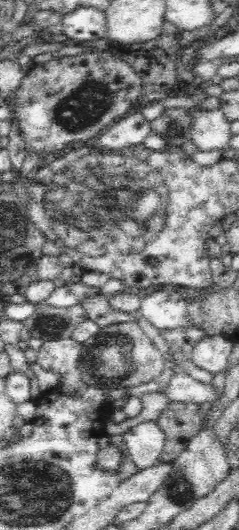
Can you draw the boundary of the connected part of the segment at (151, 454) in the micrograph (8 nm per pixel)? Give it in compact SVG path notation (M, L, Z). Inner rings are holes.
M157 421L140 422L122 435L124 450L129 452L139 471L158 463L165 444L165 433Z

